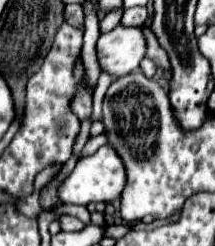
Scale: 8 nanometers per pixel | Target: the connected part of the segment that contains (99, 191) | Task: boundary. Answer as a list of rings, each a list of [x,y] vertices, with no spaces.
[[[103,145],[93,155],[81,157],[77,161],[73,173],[59,185],[57,197],[65,205],[67,203],[73,203],[73,205],[89,205],[89,203],[97,203],[97,201],[111,203],[113,199],[119,199],[123,187],[125,187],[123,161],[119,159],[119,155],[109,145]]]

